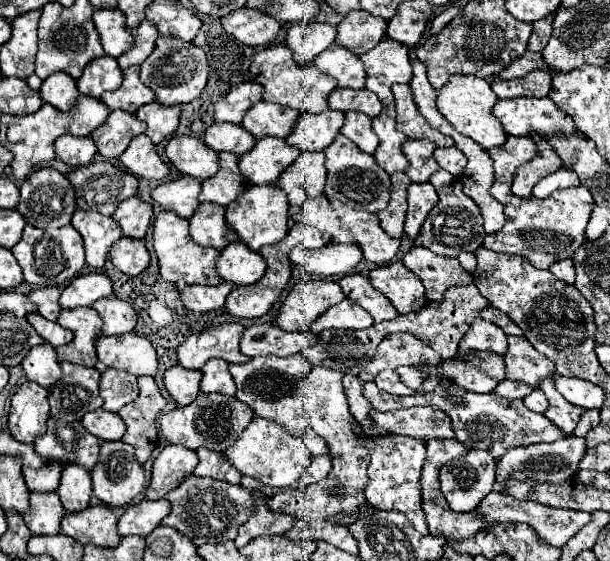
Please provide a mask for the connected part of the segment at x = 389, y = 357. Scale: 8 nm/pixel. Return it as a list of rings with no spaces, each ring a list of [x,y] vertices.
[[[397,332],[397,334],[387,334],[381,344],[377,346],[375,356],[371,362],[359,372],[359,378],[363,382],[375,380],[375,376],[385,370],[385,368],[397,368],[405,362],[411,362],[413,366],[427,364],[427,366],[439,366],[445,360],[425,342],[415,338],[413,334],[407,332]]]

